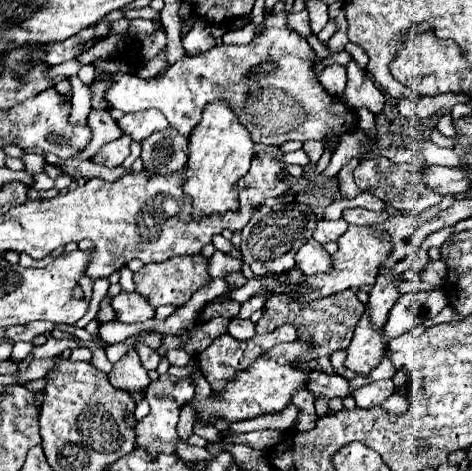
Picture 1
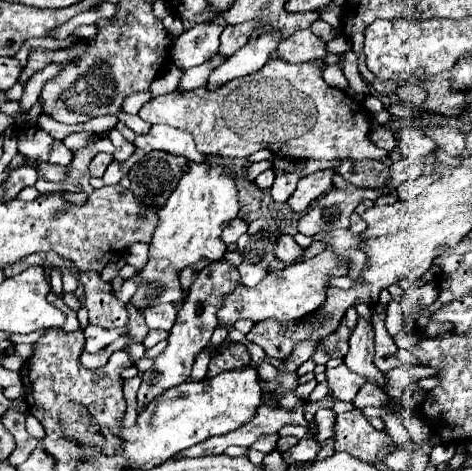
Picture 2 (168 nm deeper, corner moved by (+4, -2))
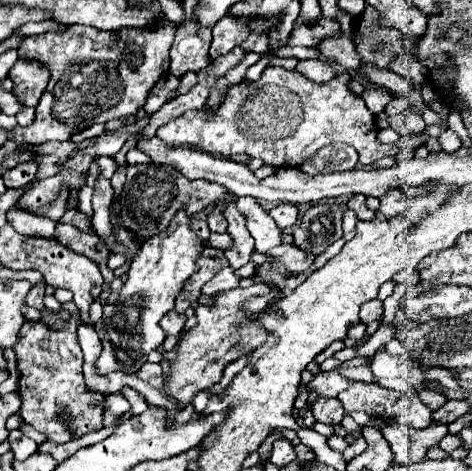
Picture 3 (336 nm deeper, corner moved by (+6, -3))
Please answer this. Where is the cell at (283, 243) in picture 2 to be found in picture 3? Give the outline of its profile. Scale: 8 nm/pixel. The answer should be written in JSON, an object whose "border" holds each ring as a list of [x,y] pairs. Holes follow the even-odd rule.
{"border":[[[239,197],[237,199],[237,207],[239,211],[247,217],[247,229],[255,239],[255,251],[257,253],[267,253],[269,249],[281,245],[281,233],[279,227],[275,225],[275,221],[269,217],[269,213],[265,213],[259,203],[255,199],[249,197]]]}

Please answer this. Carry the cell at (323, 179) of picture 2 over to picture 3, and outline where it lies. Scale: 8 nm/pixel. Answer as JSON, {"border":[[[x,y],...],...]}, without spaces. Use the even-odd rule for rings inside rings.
{"border":[[[283,203],[283,205],[277,205],[269,211],[269,215],[275,219],[275,223],[283,229],[283,227],[289,227],[289,225],[295,225],[297,217],[299,217],[299,209],[295,205],[289,205],[289,203]]]}

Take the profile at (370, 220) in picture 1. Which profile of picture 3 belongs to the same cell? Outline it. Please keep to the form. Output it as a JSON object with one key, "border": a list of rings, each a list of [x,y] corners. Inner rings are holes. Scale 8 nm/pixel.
{"border":[[[347,209],[343,215],[343,237],[345,239],[351,239],[355,235],[355,223],[357,223],[357,215],[351,209]]]}

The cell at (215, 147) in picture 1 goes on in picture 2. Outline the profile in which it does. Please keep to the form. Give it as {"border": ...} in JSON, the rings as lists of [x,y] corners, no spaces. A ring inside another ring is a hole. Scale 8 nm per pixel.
{"border":[[[207,156],[209,164],[189,164],[189,170],[183,174],[177,190],[169,196],[163,210],[159,210],[159,226],[155,228],[153,240],[149,244],[149,258],[137,276],[141,284],[133,298],[127,302],[127,332],[125,336],[141,344],[149,328],[143,322],[143,308],[151,308],[165,302],[179,302],[187,294],[179,282],[179,274],[185,268],[195,272],[203,270],[213,260],[223,258],[227,246],[221,242],[223,224],[237,218],[239,202],[235,180],[229,174],[229,168],[219,164],[217,156]]]}

